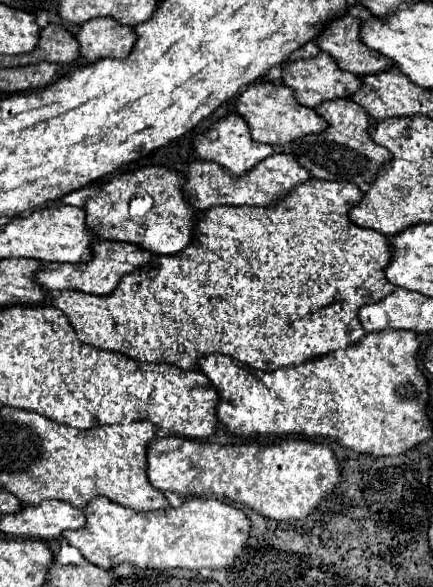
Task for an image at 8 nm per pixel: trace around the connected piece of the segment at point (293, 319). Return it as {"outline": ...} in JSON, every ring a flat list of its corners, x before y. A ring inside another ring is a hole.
{"outline":[[308,179,294,187,288,195,276,201,276,205,268,207,232,207,232,205,216,205,208,211,198,211,196,215,196,225,194,225,194,239,192,243,176,253,176,255,154,255,150,263,138,267,136,271,128,273,122,277,118,287,106,295,90,295,82,291,70,291,64,289,60,295,52,301,54,307,58,307,66,319,70,319,70,325,74,327,78,339,82,343,94,345,98,349,108,349,108,351,120,351,132,359,140,361,166,361,170,365,176,365,180,369,194,369,196,361,208,353,222,353,228,355,252,369,260,371,276,371,278,367,288,367,288,365,300,365,304,361,316,359,320,355,332,353,336,349,350,347,358,343,360,337,364,337,364,329,358,321,358,309,368,303,376,303,388,293,392,293,396,287,386,281,384,277,384,267,388,265,390,259,390,247,388,239,374,229,360,229,348,219,348,211,362,199,362,191,354,183,338,183,338,181,320,181,320,179]]}

